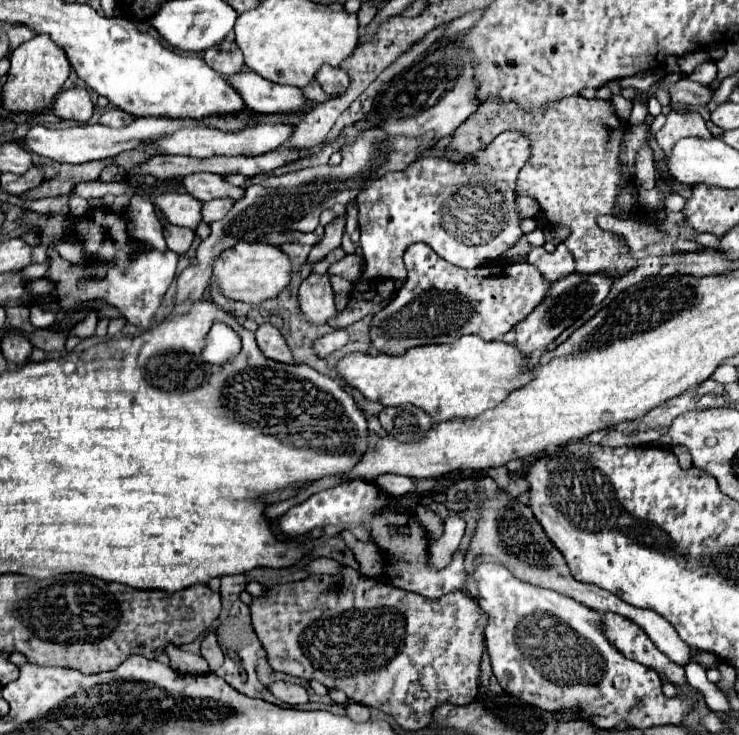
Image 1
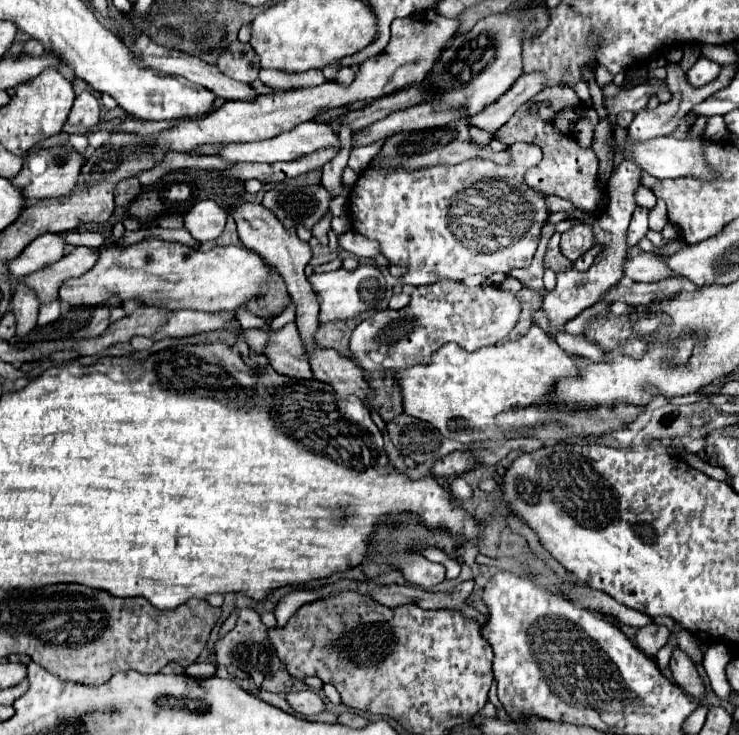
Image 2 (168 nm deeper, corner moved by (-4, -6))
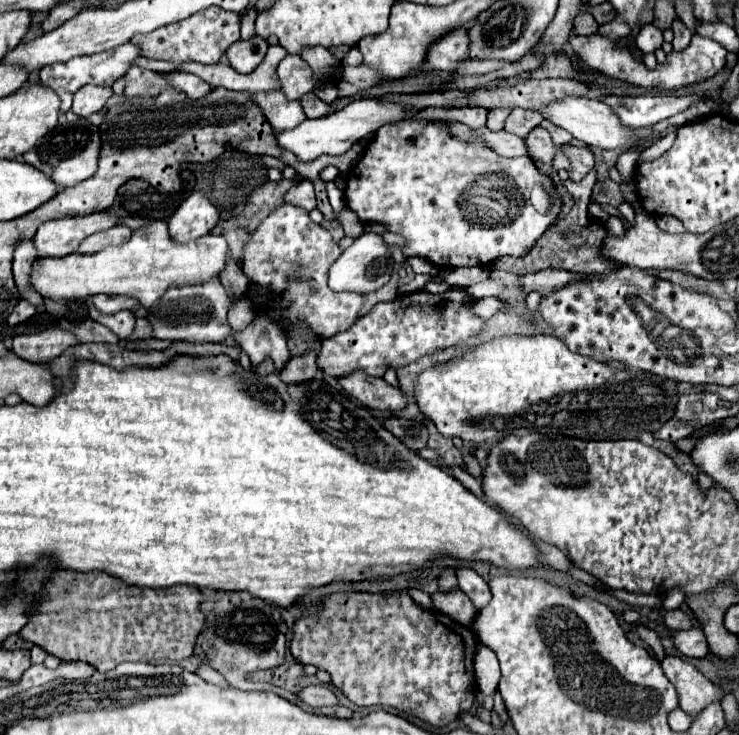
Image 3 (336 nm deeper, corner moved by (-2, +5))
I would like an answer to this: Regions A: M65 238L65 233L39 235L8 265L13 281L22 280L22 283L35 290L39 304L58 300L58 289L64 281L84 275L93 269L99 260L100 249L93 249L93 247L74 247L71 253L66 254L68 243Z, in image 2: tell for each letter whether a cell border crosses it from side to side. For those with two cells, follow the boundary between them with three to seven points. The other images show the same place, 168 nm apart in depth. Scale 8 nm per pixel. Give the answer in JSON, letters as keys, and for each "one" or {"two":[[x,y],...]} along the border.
{"A":{"two":[[66,254],[54,263],[26,274],[22,279]]}}

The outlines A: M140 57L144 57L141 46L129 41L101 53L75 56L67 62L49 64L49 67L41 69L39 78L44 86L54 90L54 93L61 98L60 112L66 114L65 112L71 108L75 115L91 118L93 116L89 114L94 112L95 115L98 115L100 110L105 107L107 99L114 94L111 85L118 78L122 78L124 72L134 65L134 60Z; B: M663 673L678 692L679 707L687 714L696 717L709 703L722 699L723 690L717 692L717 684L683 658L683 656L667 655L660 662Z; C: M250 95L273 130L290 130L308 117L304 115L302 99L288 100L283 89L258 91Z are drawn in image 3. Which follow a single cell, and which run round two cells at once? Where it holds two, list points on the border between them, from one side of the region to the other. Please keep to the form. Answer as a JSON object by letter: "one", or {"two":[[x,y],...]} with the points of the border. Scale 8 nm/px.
{"A":{"two":[[110,87],[108,85],[96,84],[83,85],[72,96],[71,108]]},"B":"one","C":"one"}

